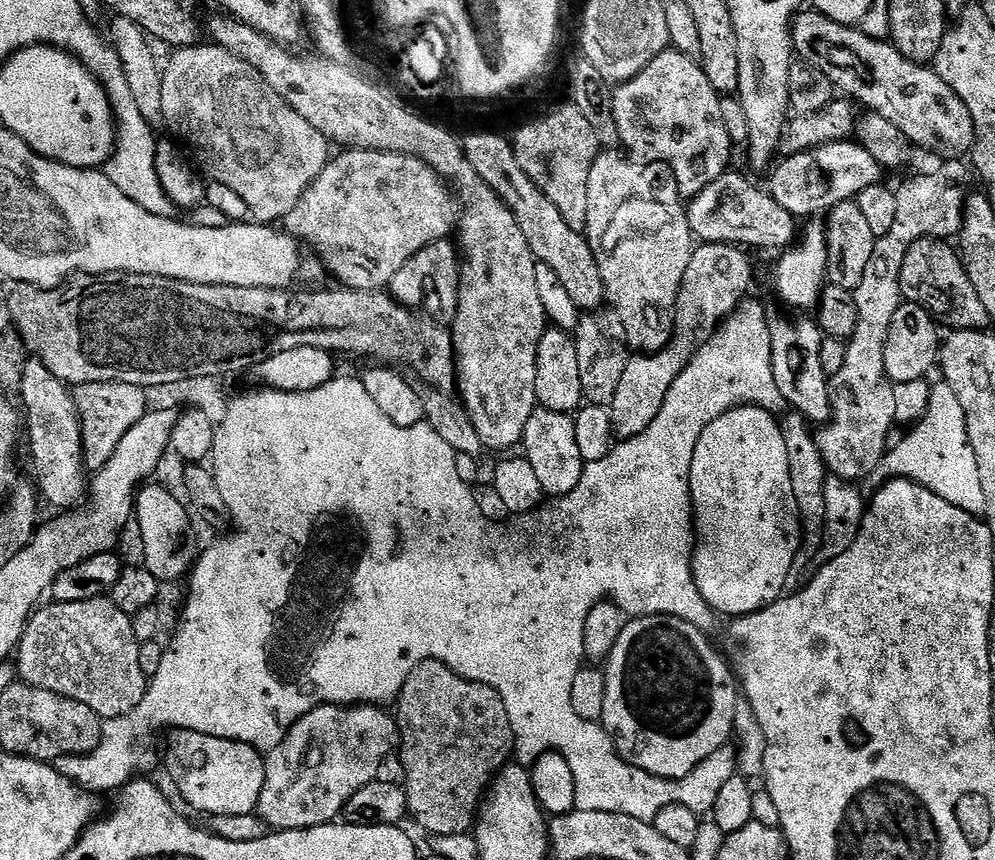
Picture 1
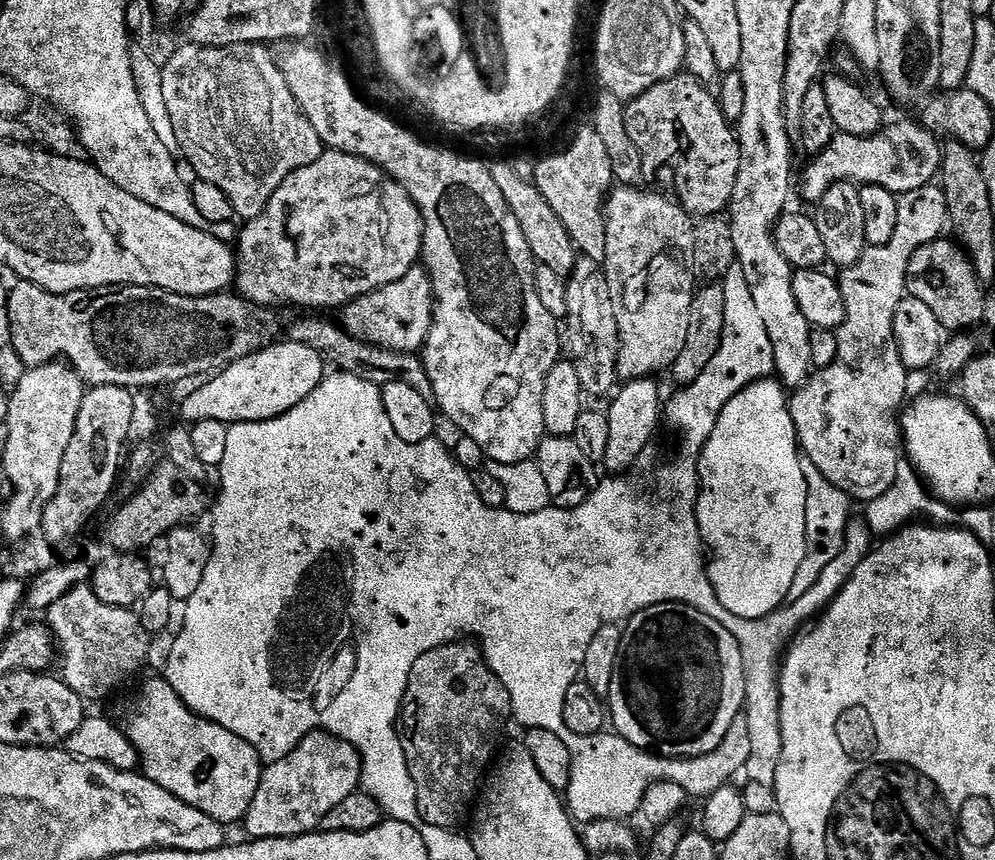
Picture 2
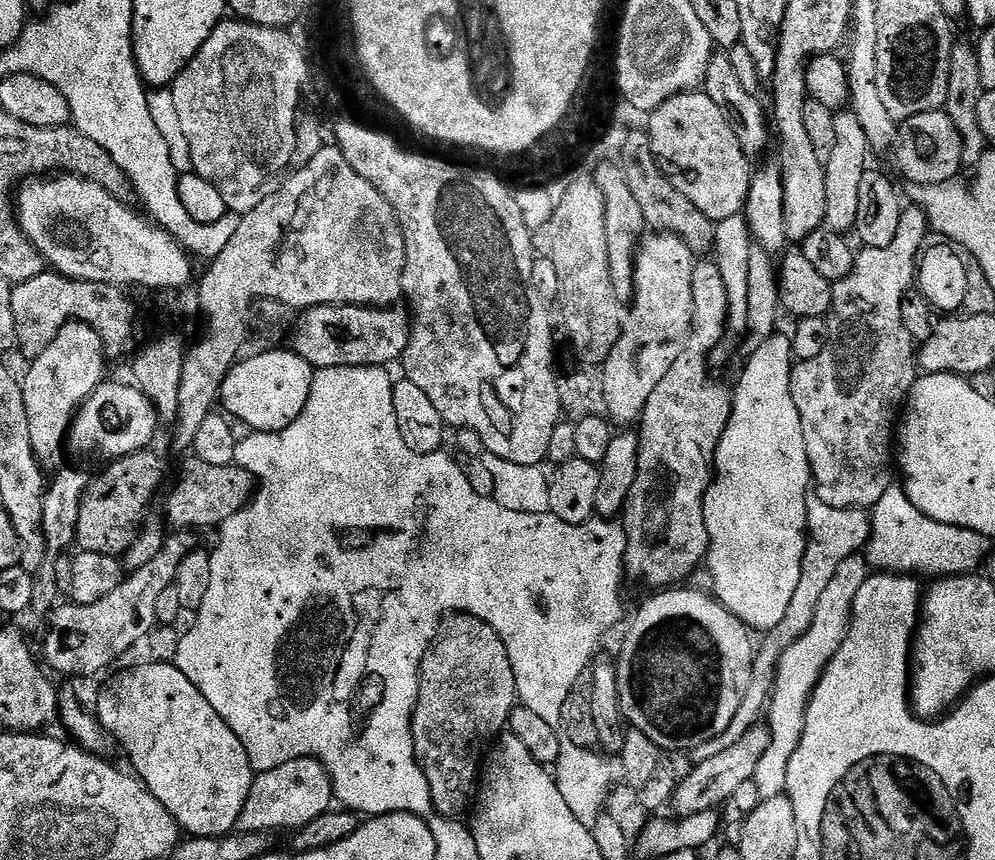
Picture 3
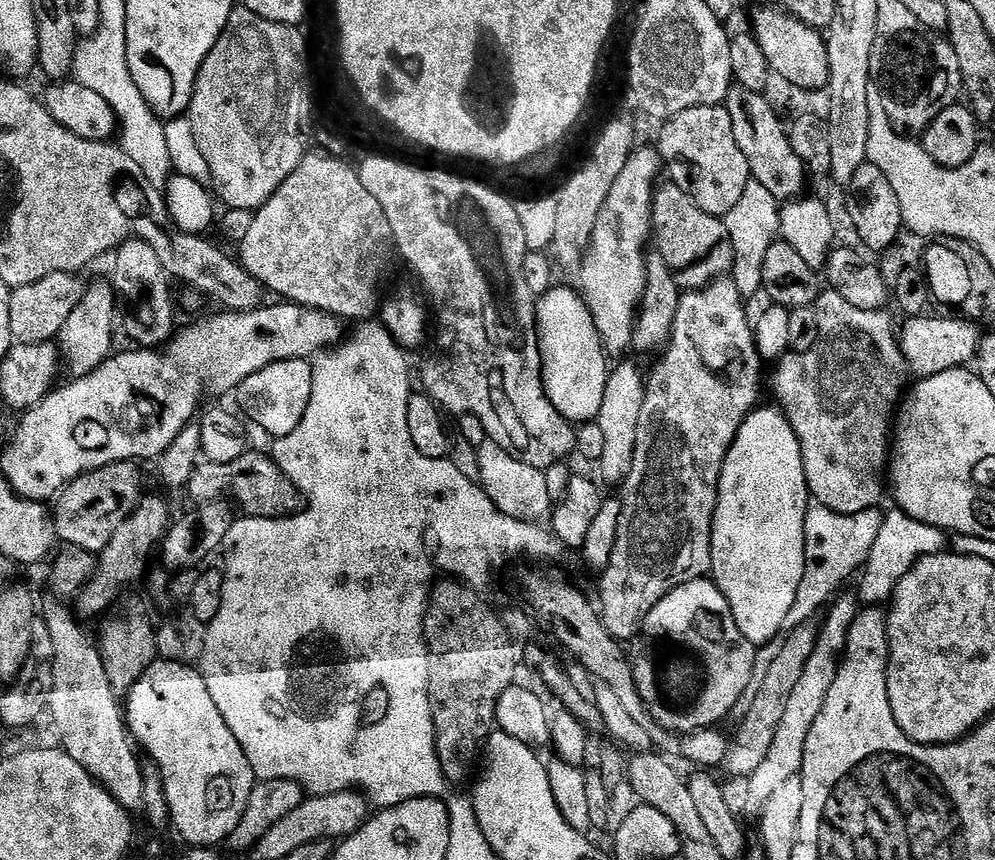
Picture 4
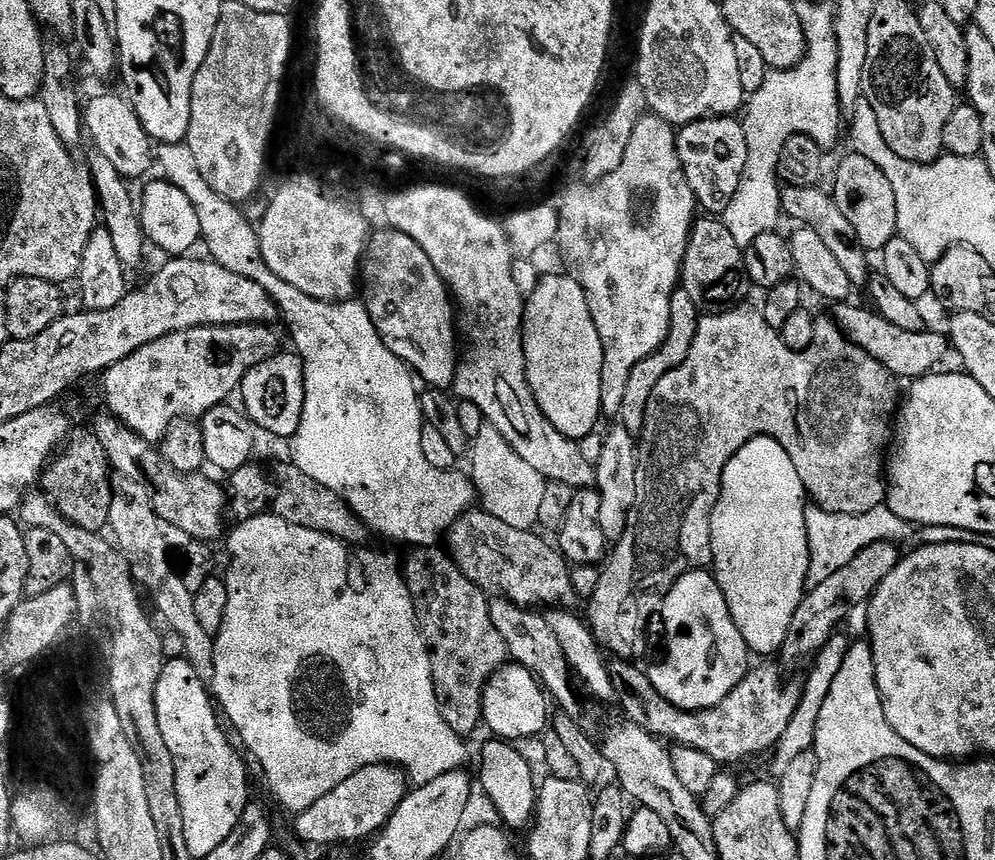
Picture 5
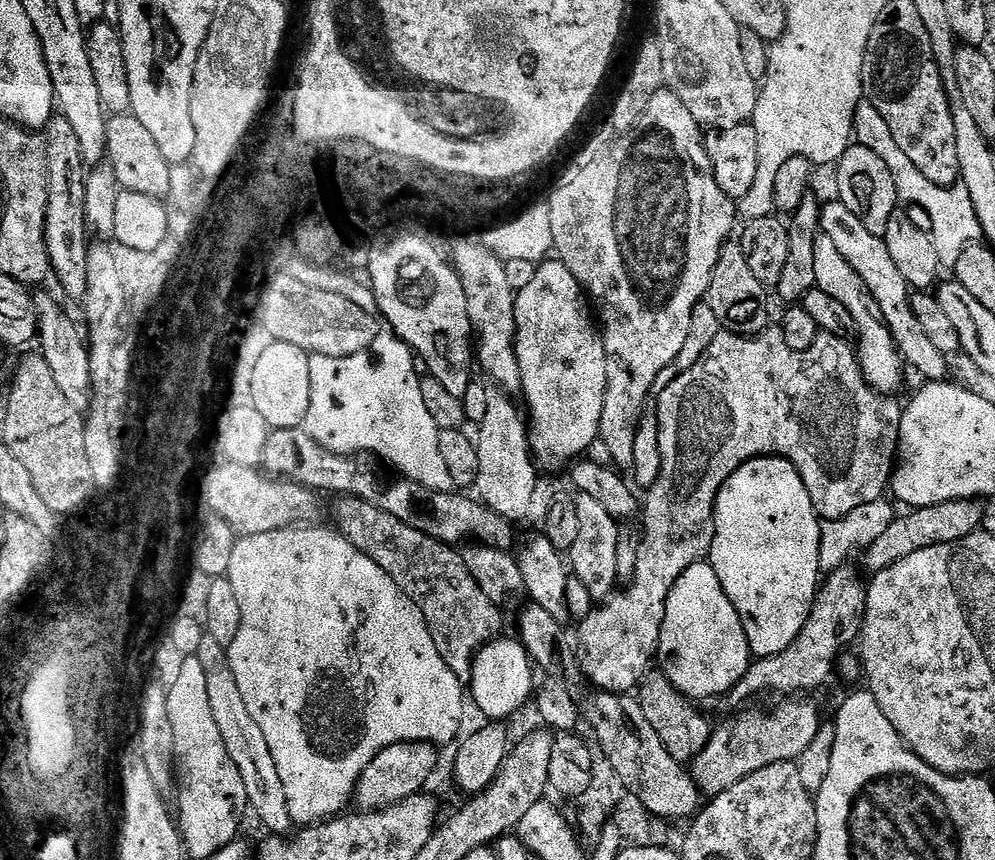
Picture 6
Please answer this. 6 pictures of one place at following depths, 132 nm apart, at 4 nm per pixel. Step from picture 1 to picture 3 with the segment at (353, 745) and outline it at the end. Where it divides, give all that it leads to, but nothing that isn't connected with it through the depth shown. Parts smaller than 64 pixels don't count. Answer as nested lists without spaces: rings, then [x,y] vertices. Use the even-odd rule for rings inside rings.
[[[313,756],[298,758],[294,762],[286,762],[286,766],[278,766],[274,770],[266,770],[259,773],[252,781],[252,789],[246,798],[246,806],[242,806],[242,814],[238,818],[236,828],[242,832],[284,832],[295,830],[314,822],[324,812],[333,807],[334,797],[332,795],[332,779],[324,768],[321,760],[315,760]]]

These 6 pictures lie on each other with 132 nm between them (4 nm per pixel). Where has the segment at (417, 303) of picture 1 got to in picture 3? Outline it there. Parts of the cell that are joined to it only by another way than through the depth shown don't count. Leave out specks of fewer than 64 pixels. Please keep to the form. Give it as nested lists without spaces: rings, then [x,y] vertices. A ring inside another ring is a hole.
[[[319,304],[316,308],[305,308],[299,313],[294,326],[295,327],[293,327],[290,332],[290,335],[292,334],[292,344],[290,344],[291,351],[297,352],[302,358],[306,358],[306,362],[310,362],[313,369],[316,370],[322,368],[383,368],[385,366],[392,366],[395,360],[396,363],[403,361],[404,351],[410,342],[410,330],[412,329],[409,313],[405,311],[403,307],[363,308],[357,304]]]

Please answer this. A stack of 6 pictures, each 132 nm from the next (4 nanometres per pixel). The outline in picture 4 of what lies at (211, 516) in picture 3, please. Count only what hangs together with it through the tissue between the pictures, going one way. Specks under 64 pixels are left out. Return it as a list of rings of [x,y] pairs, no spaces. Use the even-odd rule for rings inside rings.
[[[246,450],[234,462],[197,463],[186,485],[186,492],[196,499],[197,505],[222,504],[231,502],[241,508],[244,516],[261,516],[275,520],[277,516],[287,516],[297,511],[298,493],[292,480],[277,466],[271,455]]]

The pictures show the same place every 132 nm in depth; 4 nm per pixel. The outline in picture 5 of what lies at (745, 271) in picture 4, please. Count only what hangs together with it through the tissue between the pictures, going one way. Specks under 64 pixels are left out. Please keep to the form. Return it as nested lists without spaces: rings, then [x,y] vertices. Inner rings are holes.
[[[796,4],[796,13],[802,22],[802,28],[806,34],[806,50],[802,62],[798,62],[796,68],[777,68],[769,71],[762,84],[762,88],[749,95],[746,100],[746,111],[742,116],[748,153],[746,154],[746,166],[742,170],[742,182],[738,182],[738,194],[726,206],[722,213],[722,219],[726,230],[734,234],[734,242],[741,246],[747,246],[758,238],[758,234],[775,232],[781,226],[782,209],[780,207],[780,155],[791,136],[809,136],[818,142],[821,148],[831,150],[840,140],[840,94],[838,92],[838,38],[836,37],[836,13],[833,5],[828,4]]]

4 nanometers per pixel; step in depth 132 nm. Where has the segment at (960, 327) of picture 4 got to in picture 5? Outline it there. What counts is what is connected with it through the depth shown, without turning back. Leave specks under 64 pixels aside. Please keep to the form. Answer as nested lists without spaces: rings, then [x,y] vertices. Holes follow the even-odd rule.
[[[840,302],[835,305],[836,325],[848,339],[853,340],[862,350],[866,350],[866,354],[870,354],[872,358],[882,362],[882,366],[886,366],[886,370],[890,370],[893,376],[919,378],[929,375],[937,367],[935,364],[947,352],[950,352],[949,341],[945,337],[943,340],[938,333],[928,332],[929,330],[919,332],[902,330],[902,326],[894,326],[894,322],[886,322],[886,318],[882,318],[880,313],[871,307],[868,307],[869,309],[859,308],[858,305],[852,303]]]

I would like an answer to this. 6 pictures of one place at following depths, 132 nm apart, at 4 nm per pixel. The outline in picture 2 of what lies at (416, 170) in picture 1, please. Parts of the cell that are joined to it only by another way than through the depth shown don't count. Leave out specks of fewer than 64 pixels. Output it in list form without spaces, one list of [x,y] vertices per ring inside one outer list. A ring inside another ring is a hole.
[[[335,150],[321,151],[310,166],[294,170],[278,186],[266,210],[243,227],[238,232],[240,248],[234,288],[261,308],[297,304],[300,308],[343,309],[351,300],[398,282],[406,270],[417,267],[424,251],[424,219],[406,189],[377,164]]]

